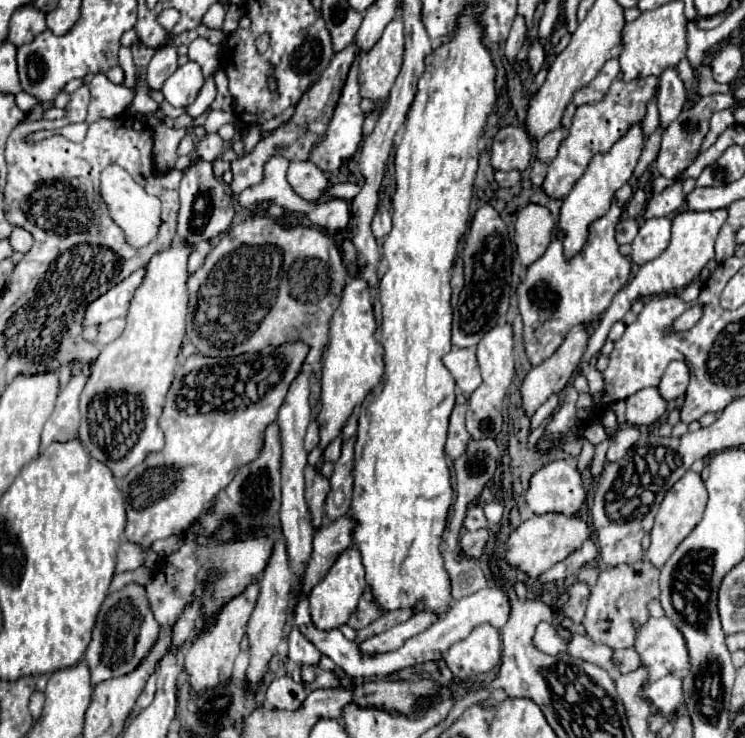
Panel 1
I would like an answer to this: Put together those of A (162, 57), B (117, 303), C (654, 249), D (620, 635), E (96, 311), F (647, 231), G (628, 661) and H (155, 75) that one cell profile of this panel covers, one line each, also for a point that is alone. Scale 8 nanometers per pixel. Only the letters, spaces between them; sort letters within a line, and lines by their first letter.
A H
B E
C F
D
G

